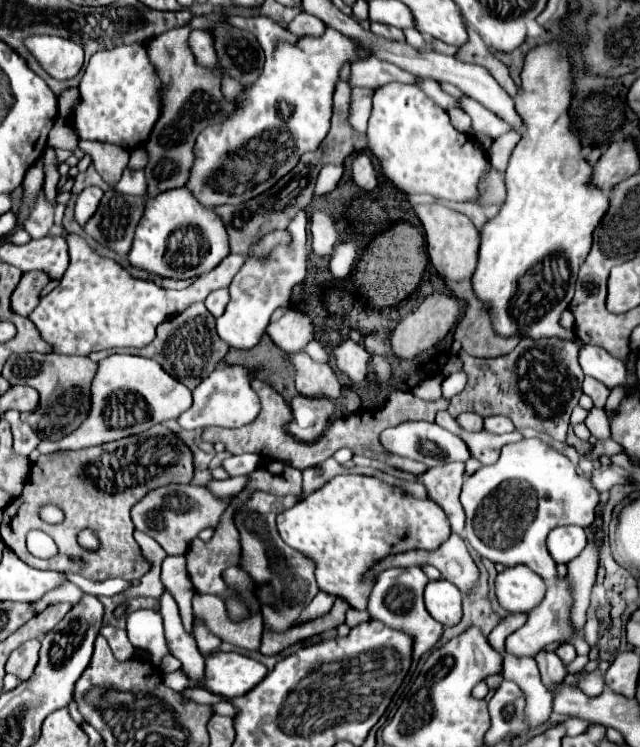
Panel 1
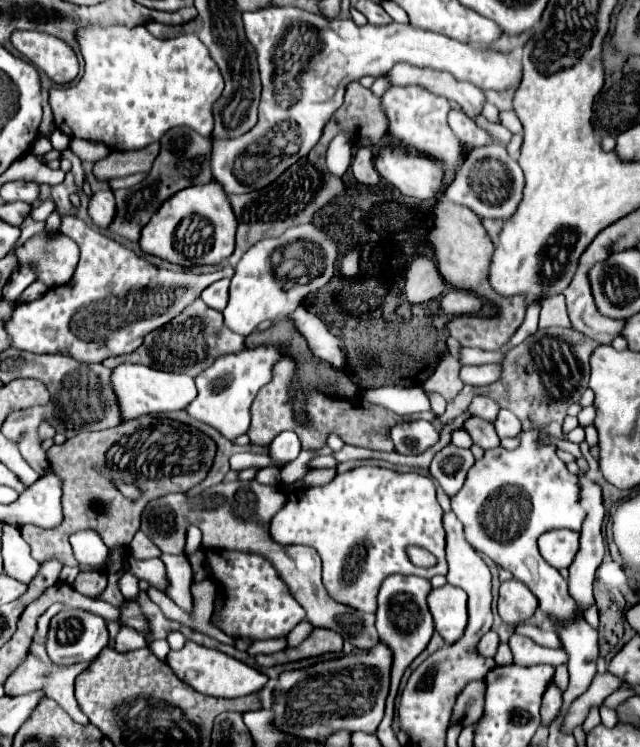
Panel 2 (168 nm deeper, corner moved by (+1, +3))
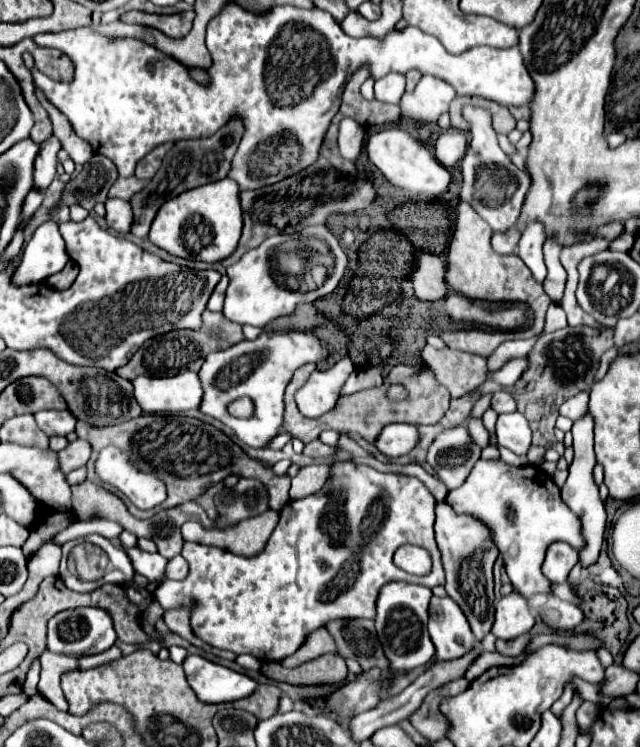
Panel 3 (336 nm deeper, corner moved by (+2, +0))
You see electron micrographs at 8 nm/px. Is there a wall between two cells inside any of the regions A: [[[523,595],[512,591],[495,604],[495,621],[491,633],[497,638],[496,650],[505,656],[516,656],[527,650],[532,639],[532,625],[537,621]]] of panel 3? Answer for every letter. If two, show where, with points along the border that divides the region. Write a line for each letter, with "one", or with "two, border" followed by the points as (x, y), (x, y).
A: two, border (531, 633), (520, 634), (506, 639), (497, 638)

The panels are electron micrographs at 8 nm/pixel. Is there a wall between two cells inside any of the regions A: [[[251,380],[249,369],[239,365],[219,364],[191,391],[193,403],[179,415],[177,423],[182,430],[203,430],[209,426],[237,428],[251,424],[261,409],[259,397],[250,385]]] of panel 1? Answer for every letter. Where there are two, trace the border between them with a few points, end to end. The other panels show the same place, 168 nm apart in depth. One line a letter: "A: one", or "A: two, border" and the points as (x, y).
A: one

